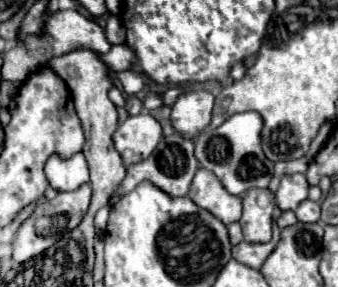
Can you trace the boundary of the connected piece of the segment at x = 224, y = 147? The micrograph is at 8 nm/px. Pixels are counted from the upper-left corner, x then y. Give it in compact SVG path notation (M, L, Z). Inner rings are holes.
M240 112L230 116L218 128L206 128L194 140L196 144L196 160L202 168L214 172L224 188L236 196L248 192L250 188L266 188L270 184L274 164L264 156L260 146L262 132L262 116L258 112Z

